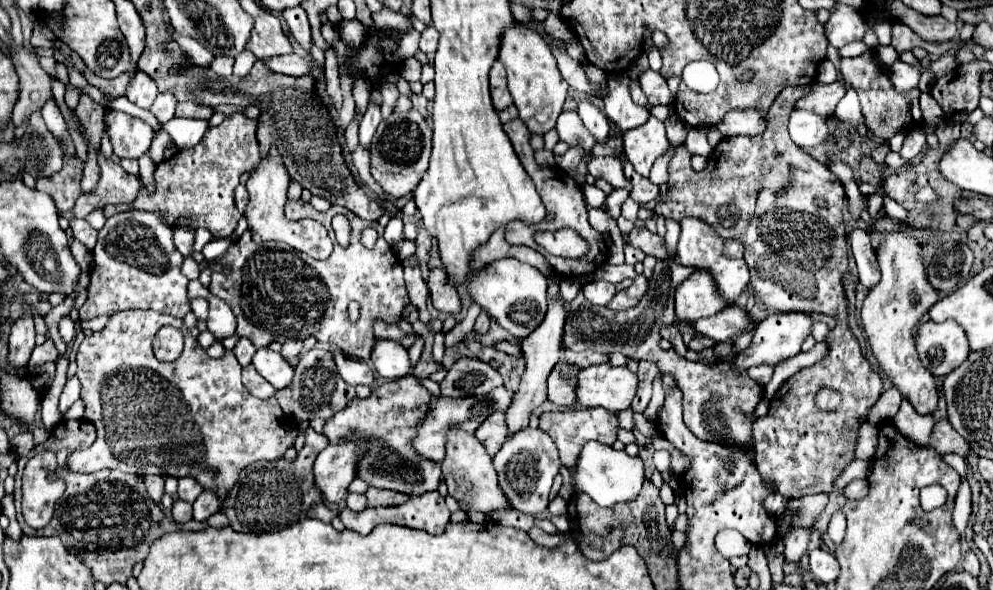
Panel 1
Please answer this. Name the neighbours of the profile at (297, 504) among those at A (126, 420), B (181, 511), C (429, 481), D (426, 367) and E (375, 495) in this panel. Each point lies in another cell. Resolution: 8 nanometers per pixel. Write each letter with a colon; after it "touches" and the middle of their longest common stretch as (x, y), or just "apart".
A: touches (240, 473)
B: apart
C: touches (326, 436)
D: apart
E: apart

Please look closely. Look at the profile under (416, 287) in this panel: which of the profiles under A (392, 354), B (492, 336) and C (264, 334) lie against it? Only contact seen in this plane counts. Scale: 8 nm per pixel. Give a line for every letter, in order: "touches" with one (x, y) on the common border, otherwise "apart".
A: apart
B: apart
C: touches (405, 284)

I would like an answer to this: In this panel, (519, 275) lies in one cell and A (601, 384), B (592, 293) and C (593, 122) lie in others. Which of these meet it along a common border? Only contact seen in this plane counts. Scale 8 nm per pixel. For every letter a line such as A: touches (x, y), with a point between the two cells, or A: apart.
A: apart
B: apart
C: apart

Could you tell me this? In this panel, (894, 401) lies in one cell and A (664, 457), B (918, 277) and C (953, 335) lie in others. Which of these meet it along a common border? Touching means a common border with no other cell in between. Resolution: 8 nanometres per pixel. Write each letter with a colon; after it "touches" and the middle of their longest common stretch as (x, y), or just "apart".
A: apart
B: touches (897, 391)
C: apart

